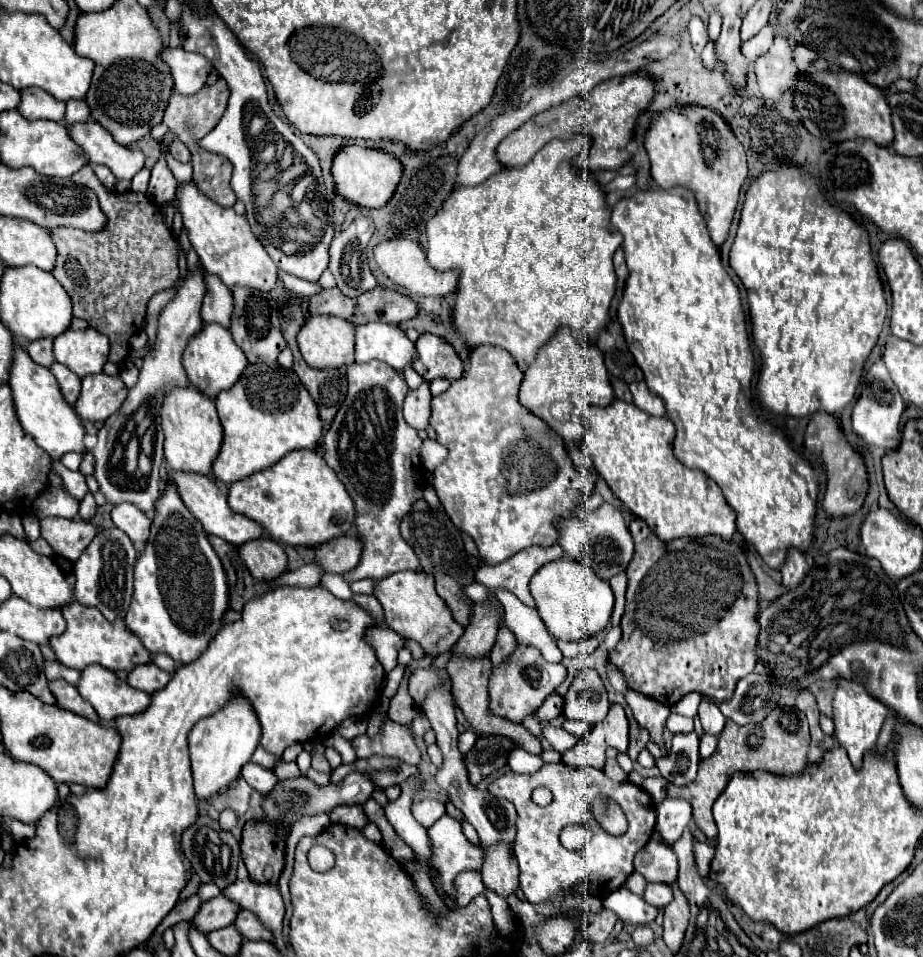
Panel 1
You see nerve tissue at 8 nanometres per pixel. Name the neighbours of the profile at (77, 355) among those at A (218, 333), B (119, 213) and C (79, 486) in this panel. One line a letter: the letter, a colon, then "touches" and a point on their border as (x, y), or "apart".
A: apart
B: touches (104, 335)
C: apart

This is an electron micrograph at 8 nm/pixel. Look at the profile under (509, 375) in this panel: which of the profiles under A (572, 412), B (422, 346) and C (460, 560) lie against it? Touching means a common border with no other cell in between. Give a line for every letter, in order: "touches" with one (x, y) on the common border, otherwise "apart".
A: touches (536, 414)
B: touches (460, 376)
C: touches (452, 522)

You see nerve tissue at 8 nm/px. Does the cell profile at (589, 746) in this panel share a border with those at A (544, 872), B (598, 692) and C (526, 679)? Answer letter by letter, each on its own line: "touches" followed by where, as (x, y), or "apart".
A: touches (581, 767)
B: touches (604, 718)
C: apart

